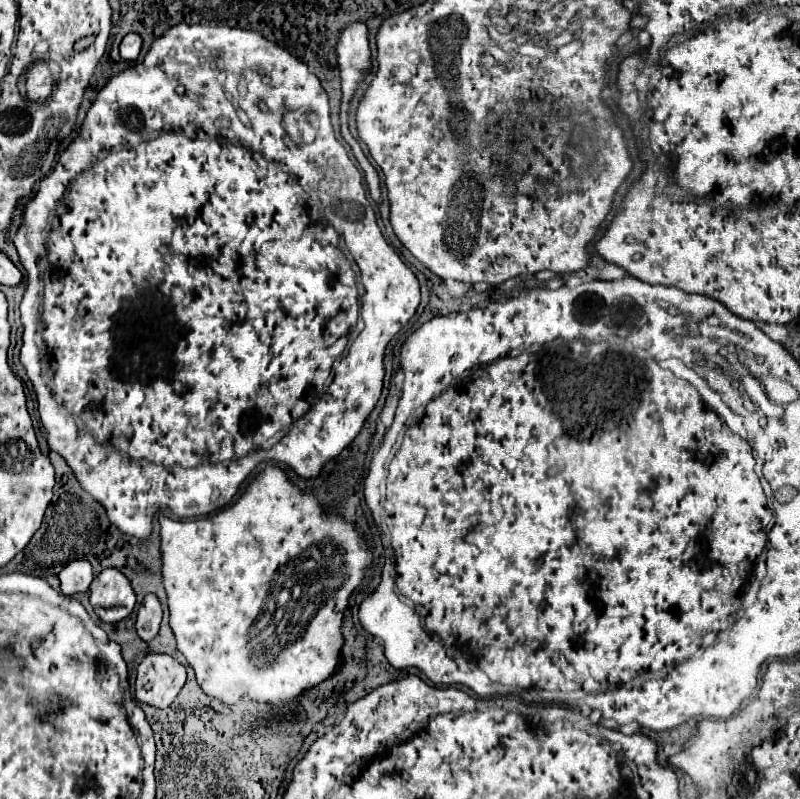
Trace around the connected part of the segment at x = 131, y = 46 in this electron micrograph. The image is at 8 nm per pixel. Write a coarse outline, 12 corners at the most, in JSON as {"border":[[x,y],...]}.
{"border":[[128,33],[120,43],[120,55],[136,61],[142,45],[138,33]]}

